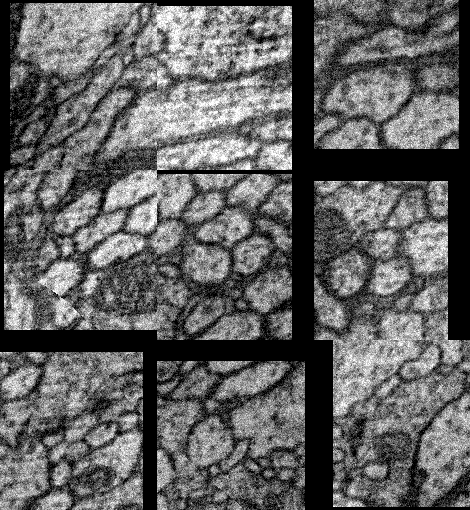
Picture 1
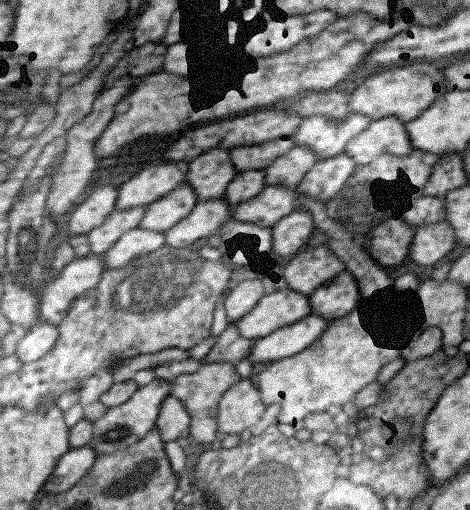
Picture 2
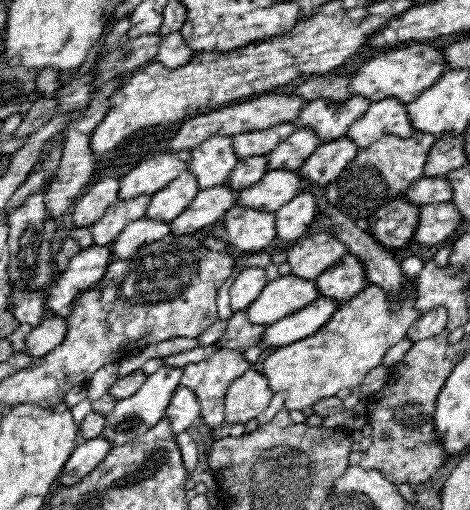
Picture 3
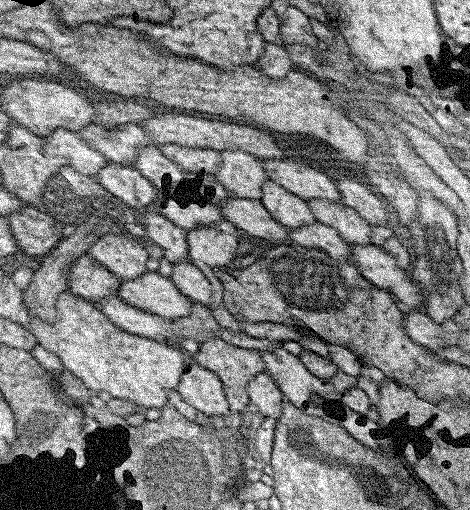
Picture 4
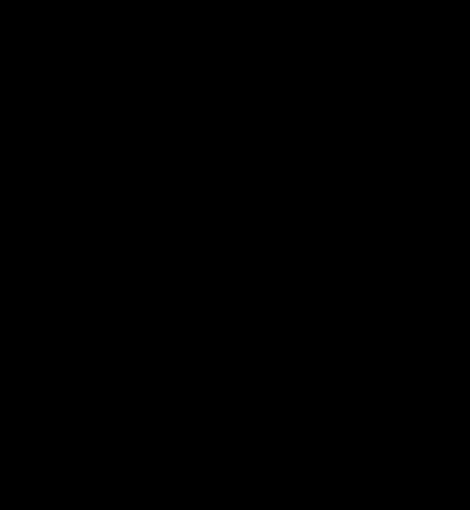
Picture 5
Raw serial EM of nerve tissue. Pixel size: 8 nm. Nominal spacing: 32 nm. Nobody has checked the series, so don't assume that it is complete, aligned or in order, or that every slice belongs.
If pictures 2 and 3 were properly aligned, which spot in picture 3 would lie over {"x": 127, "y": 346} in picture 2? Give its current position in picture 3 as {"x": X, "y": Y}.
{"x": 133, "y": 338}

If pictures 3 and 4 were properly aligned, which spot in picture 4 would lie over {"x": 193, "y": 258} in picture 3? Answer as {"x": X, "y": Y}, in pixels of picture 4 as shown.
{"x": 274, "y": 269}

